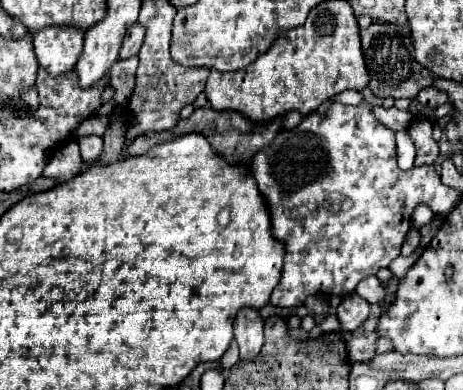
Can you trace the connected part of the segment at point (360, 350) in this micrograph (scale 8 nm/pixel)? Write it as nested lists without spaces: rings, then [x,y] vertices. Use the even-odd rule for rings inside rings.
[[[377,331],[373,335],[357,335],[347,341],[347,351],[349,359],[353,363],[367,363],[375,357],[375,347],[377,347]]]

